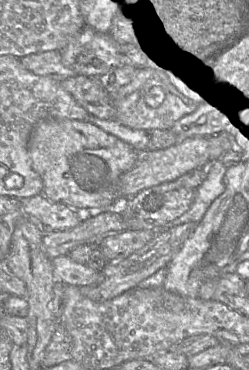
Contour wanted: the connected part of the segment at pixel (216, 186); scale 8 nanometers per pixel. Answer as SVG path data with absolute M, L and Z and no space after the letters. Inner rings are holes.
M219 159L208 165L205 179L195 190L195 198L189 209L181 216L168 223L165 229L187 222L199 223L211 203L224 192L226 170L227 167L225 167Z

